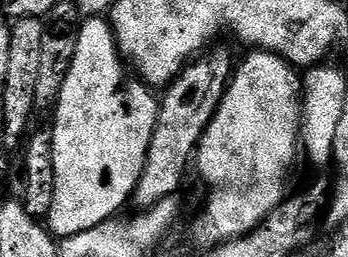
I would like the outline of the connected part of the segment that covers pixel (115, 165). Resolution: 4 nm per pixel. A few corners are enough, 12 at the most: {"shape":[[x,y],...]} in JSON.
{"shape":[[86,19],[51,131],[54,237],[132,201],[159,100]]}

